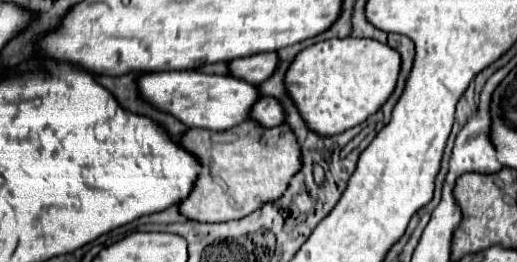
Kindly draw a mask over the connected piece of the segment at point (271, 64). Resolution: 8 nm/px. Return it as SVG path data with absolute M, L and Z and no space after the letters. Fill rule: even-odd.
M258 53L242 59L234 59L230 63L232 75L242 75L242 79L250 79L254 85L264 83L270 79L278 67L278 53Z

